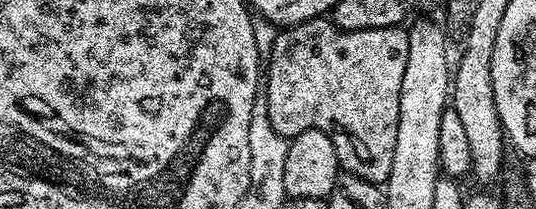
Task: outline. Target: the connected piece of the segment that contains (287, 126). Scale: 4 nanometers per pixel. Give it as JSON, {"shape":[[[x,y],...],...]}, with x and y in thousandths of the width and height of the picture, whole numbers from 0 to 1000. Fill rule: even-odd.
{"shape":[[[597,81],[571,91],[567,110],[556,110],[545,129],[530,129],[513,172],[513,211],[506,258],[494,301],[494,469],[498,478],[498,555],[502,579],[517,617],[517,636],[537,656],[549,656],[569,636],[576,617],[604,627],[621,675],[621,713],[629,713],[634,804],[649,837],[664,837],[690,876],[709,885],[722,871],[733,775],[733,722],[741,679],[743,541],[746,536],[748,388],[754,383],[756,311],[761,287],[759,148],[750,124],[720,129],[718,139],[674,139],[672,148],[638,148],[616,86]]]}

